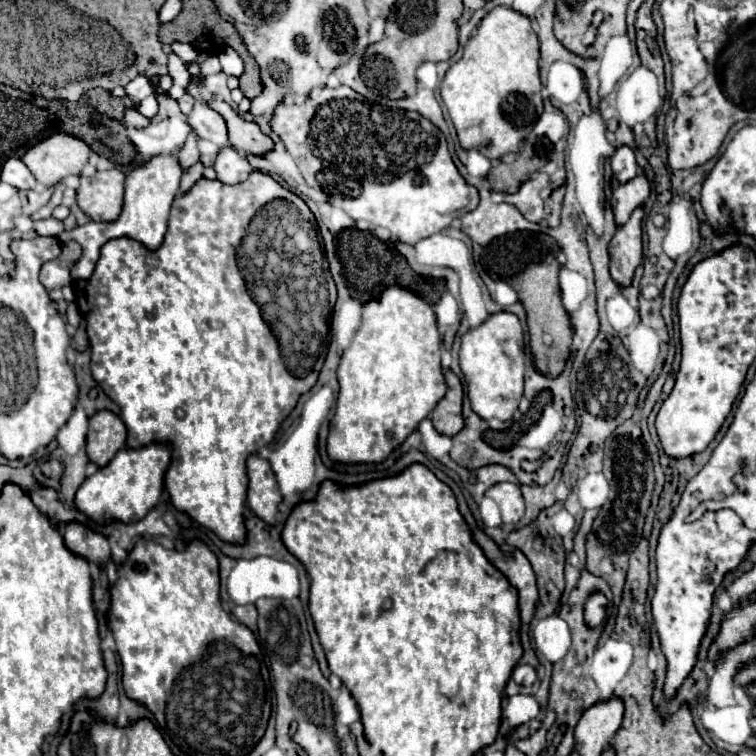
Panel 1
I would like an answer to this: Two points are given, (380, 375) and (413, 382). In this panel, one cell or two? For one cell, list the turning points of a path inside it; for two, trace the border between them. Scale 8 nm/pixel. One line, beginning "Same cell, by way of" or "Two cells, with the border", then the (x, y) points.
Same cell, by way of (397, 375)

